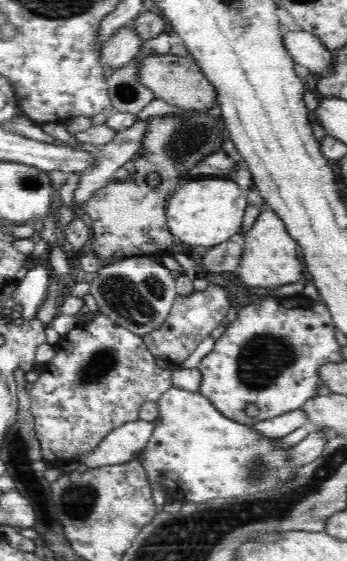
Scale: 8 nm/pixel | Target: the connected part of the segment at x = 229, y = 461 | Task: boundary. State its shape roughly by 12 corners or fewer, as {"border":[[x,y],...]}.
{"border":[[171,386],[139,461],[160,500],[296,476],[279,439]]}

